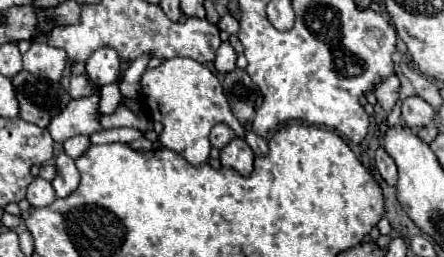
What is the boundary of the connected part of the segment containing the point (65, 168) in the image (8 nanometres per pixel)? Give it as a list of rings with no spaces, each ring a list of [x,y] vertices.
[[[61,153],[55,161],[57,177],[53,179],[53,189],[57,197],[67,197],[79,187],[79,171],[75,167],[75,159],[71,159],[67,153]]]

